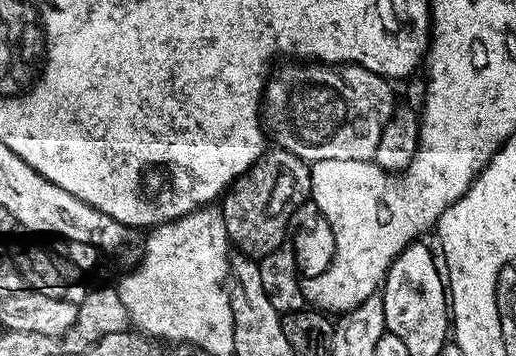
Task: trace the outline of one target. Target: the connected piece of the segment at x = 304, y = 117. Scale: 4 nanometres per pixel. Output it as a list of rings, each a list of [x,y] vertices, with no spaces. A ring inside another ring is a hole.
[[[294,64],[283,70],[275,69],[269,75],[262,91],[260,111],[265,129],[269,131],[281,149],[303,158],[307,164],[320,160],[364,160],[373,159],[376,144],[380,144],[380,132],[394,115],[396,99],[391,83],[376,72],[368,72],[353,64]]]

